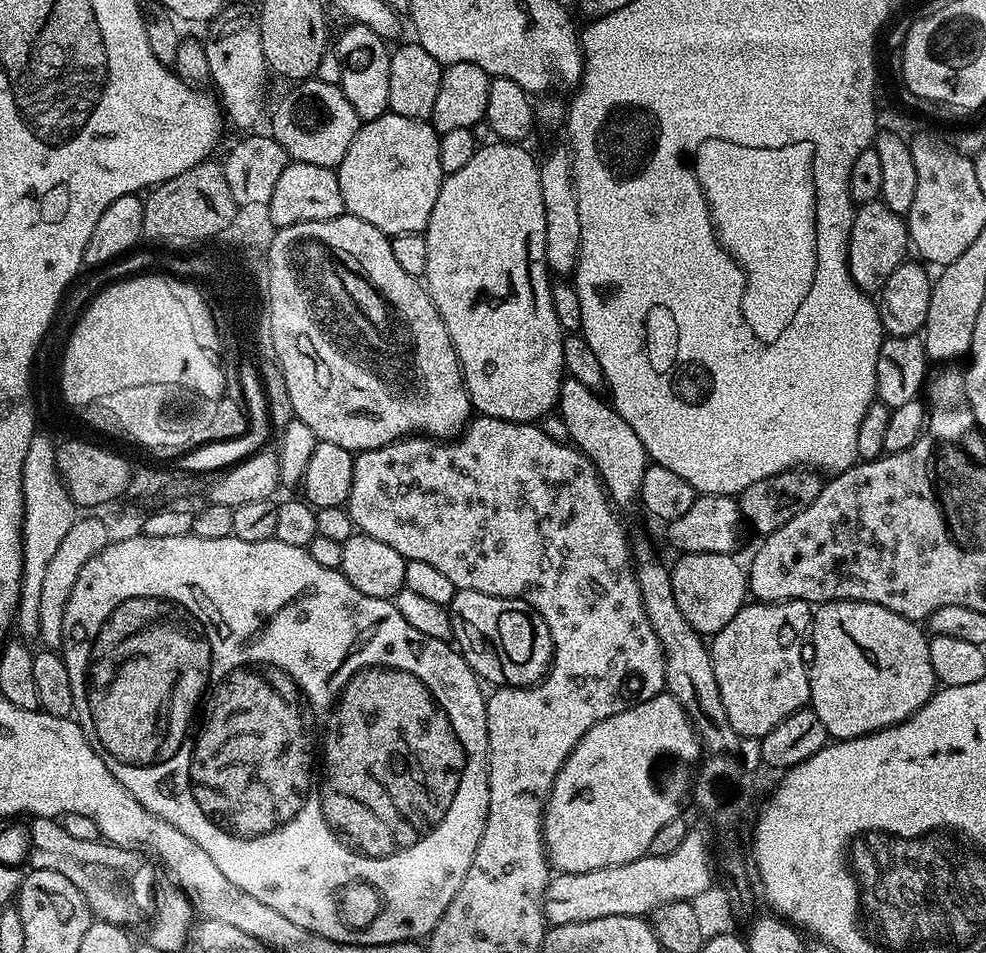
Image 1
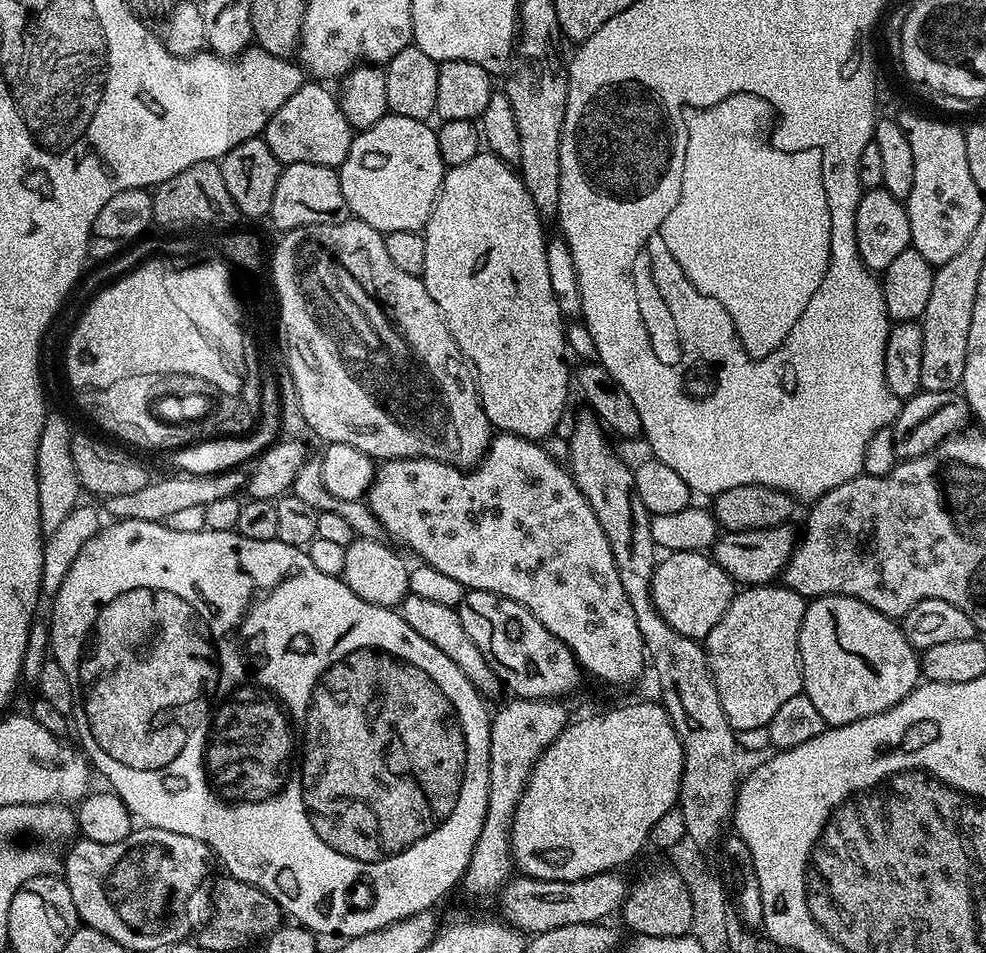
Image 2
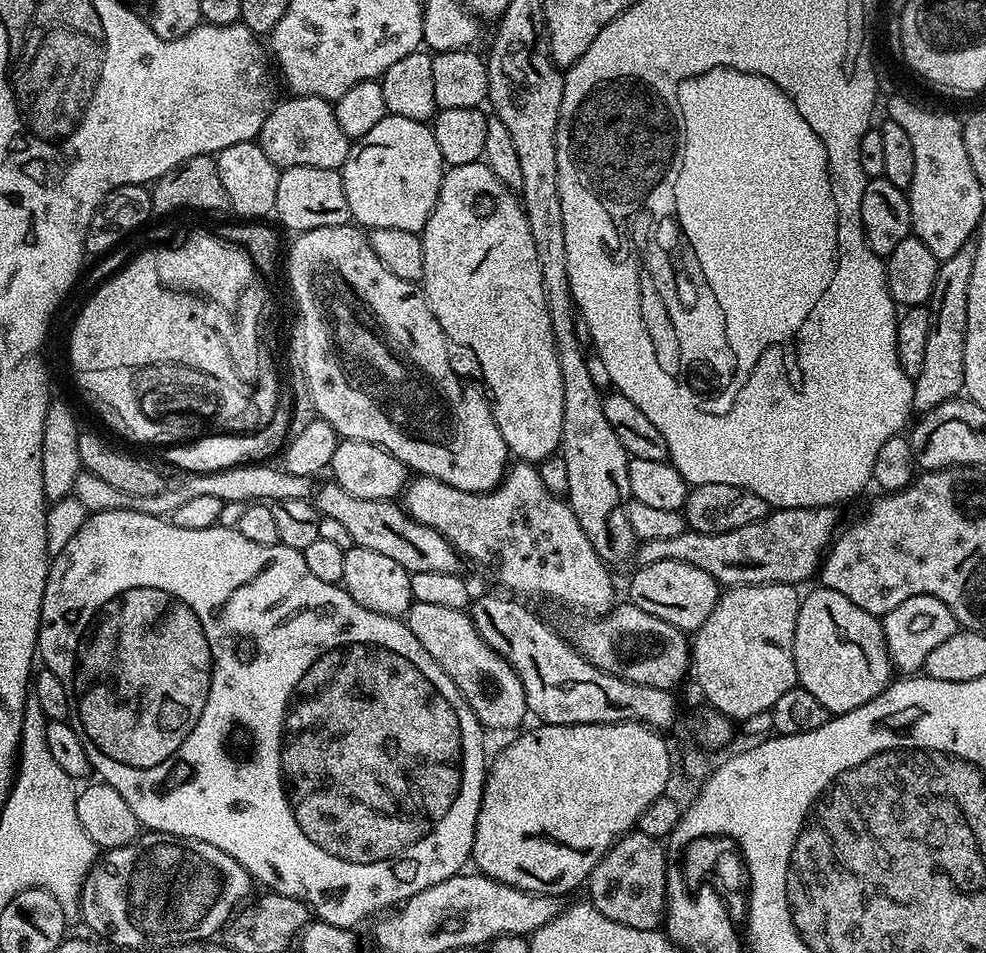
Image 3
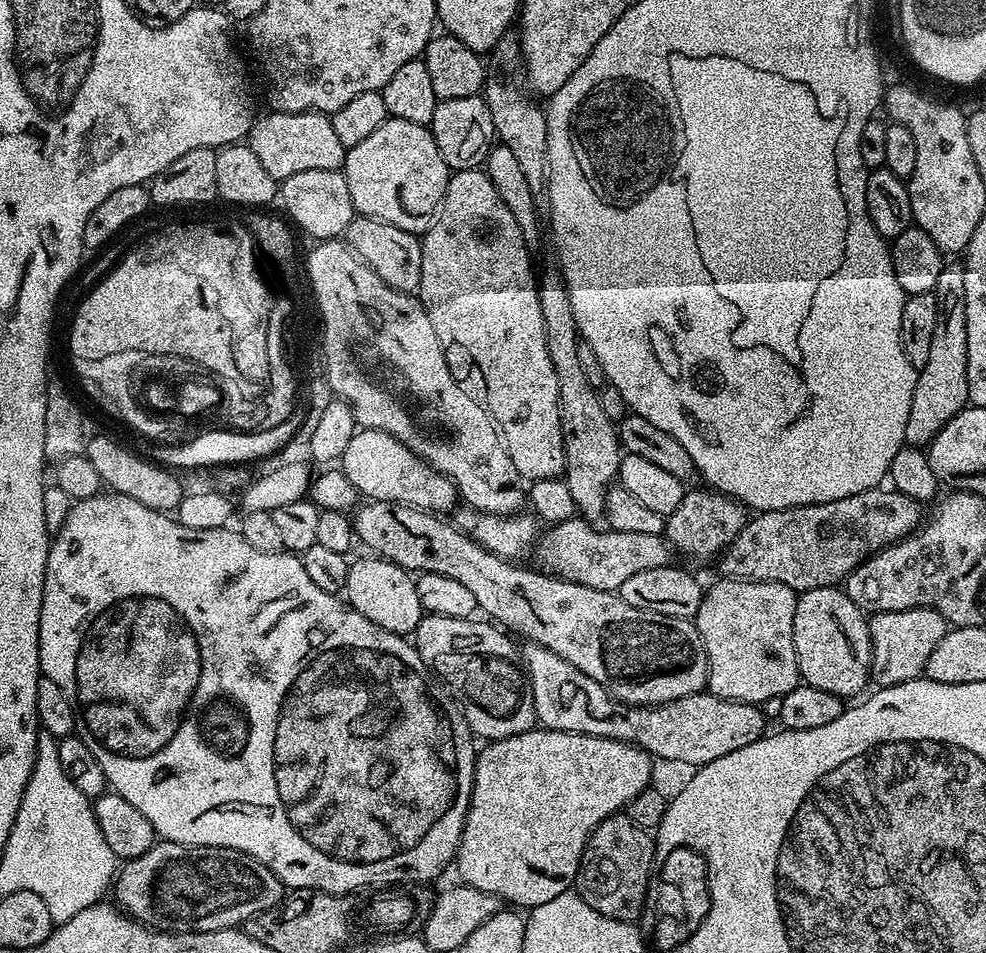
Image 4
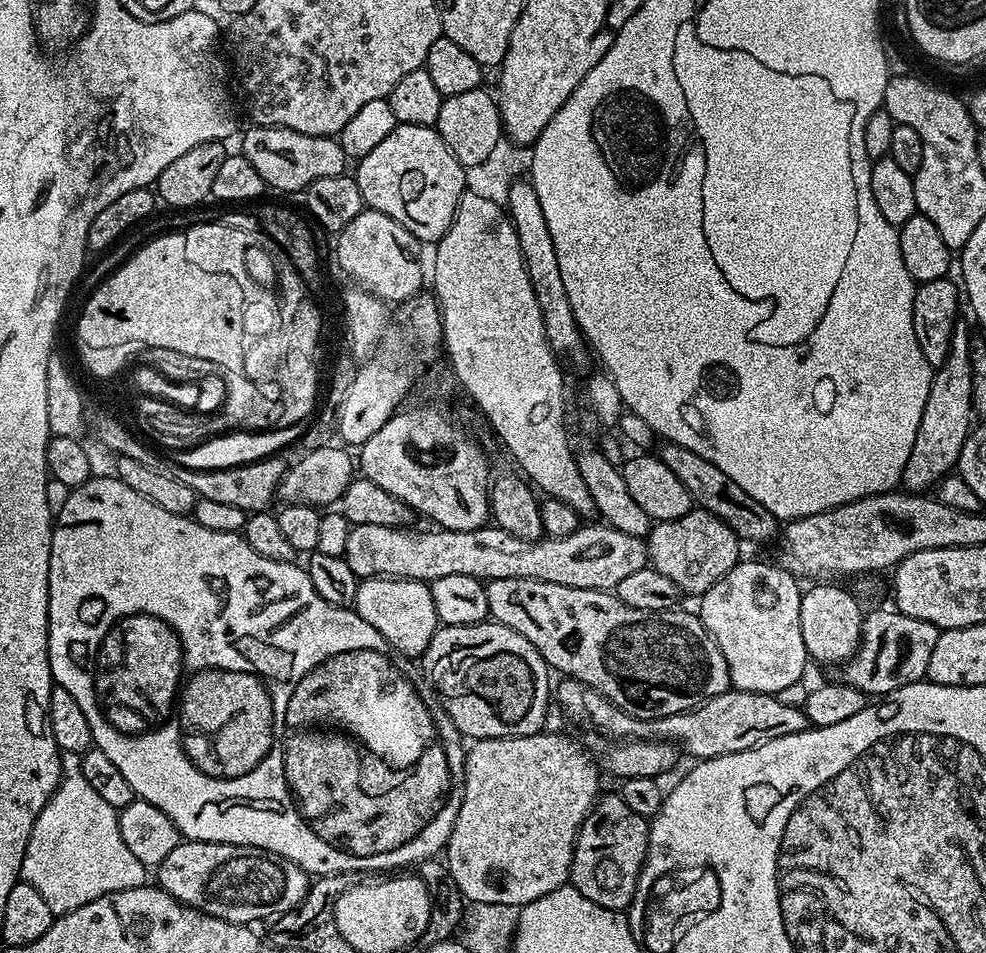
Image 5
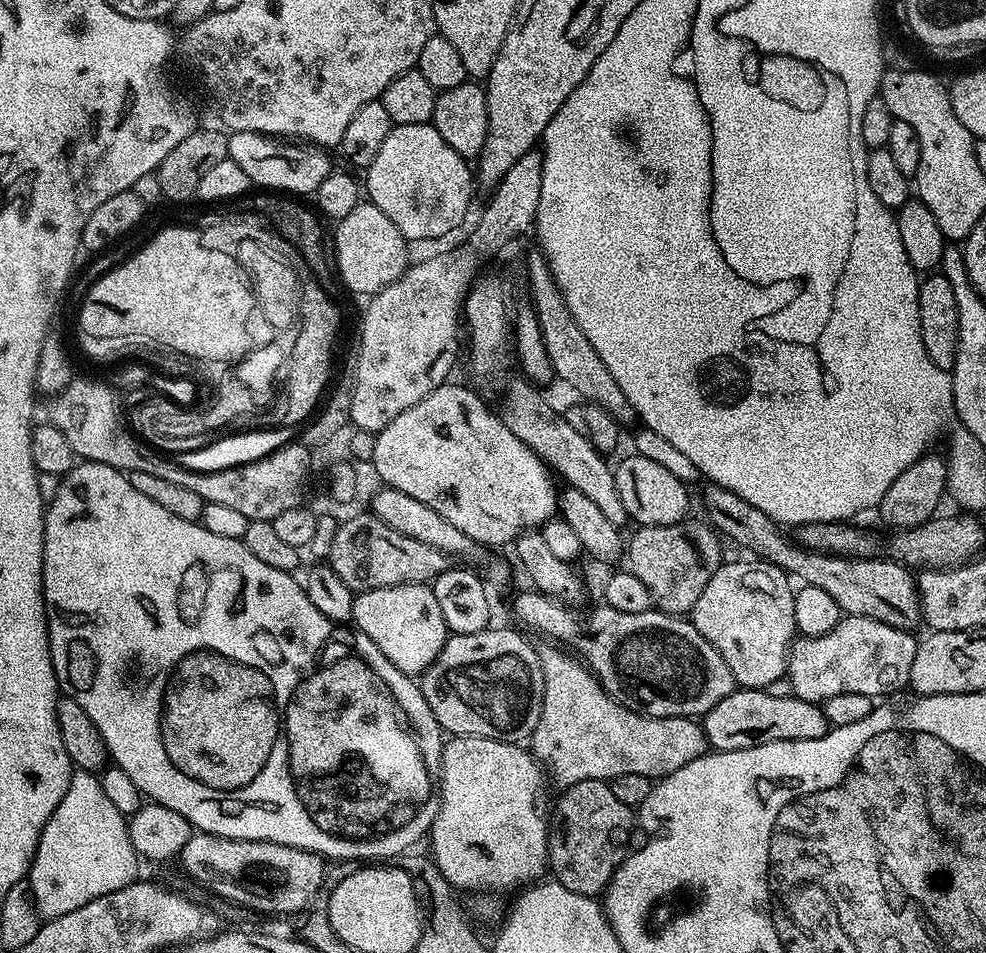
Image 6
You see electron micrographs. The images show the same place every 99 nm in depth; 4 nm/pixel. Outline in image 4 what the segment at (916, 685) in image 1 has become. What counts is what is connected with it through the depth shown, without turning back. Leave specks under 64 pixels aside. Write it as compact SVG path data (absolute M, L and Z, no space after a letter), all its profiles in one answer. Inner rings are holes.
M833 586L799 593L794 610L794 646L803 683L849 698L870 680L872 634L862 608L844 590Z

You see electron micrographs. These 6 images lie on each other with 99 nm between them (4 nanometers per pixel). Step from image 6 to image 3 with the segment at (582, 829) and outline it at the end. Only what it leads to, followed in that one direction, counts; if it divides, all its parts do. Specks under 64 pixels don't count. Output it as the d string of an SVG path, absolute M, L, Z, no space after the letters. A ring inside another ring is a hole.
M638 830L619 837L610 851L594 866L588 876L586 889L587 899L606 918L618 922L622 926L630 926L634 930L657 930L663 925L664 913L668 902L668 857L661 841L650 838Z

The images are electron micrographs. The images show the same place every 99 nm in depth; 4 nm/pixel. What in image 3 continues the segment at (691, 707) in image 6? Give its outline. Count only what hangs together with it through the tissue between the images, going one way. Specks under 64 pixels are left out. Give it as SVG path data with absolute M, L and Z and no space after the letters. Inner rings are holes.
M327 482L315 489L314 503L321 516L335 518L350 533L353 545L357 548L375 550L386 558L398 562L408 573L422 570L438 570L439 572L461 571L462 557L455 546L438 530L420 524L413 516L408 515L395 499L379 500L378 498L354 498L342 490L335 482ZM630 602L617 603L604 616L583 622L585 624L576 632L574 647L594 666L598 666L598 670L638 686L658 686L669 690L675 689L675 684L684 675L689 675L689 637L682 629L670 626L670 622L662 622L662 618L646 614L646 610L638 610L638 606Z

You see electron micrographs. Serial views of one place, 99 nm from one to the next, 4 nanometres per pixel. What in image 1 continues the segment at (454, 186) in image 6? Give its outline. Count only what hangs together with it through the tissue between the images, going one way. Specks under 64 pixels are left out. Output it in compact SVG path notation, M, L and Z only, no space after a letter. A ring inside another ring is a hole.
M387 111L383 116L361 123L358 134L354 134L354 142L350 142L350 150L346 150L346 158L342 158L339 168L335 169L347 215L370 222L370 226L382 230L389 238L411 232L423 233L430 222L434 202L438 202L440 183L445 178L438 162L439 145L439 135L427 120L402 118L402 114Z

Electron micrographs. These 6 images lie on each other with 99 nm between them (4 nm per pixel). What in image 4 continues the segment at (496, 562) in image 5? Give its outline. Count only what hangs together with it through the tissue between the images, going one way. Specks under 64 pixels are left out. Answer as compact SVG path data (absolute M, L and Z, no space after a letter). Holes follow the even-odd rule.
M573 518L551 527L549 536L543 537L537 547L539 567L553 576L559 576L561 580L603 592L616 592L626 578L641 570L669 567L670 548L663 535L626 534L613 532L604 526L596 527L600 526L583 518Z

